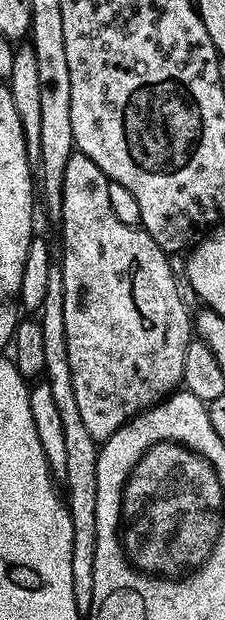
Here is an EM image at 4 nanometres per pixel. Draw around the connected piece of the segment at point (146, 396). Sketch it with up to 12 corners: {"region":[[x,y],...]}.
{"region":[[64,168],[68,365],[98,445],[179,390],[167,252]]}

